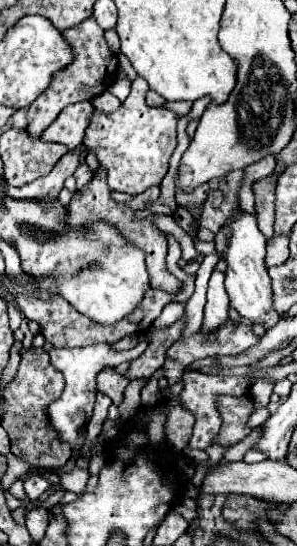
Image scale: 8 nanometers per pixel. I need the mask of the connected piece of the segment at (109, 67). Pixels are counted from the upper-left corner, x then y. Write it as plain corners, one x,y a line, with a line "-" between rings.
87,18
81,24
67,28
63,32
63,36
71,44
71,48
75,52
75,60
65,70
57,72
51,86
29,106
27,132
31,138
39,138
43,134
43,130
59,116
59,112
65,106
81,102
81,100
93,100
95,96
105,92
117,78
117,66
119,66
117,56
109,50
107,42
103,38
103,30
95,22
95,18

